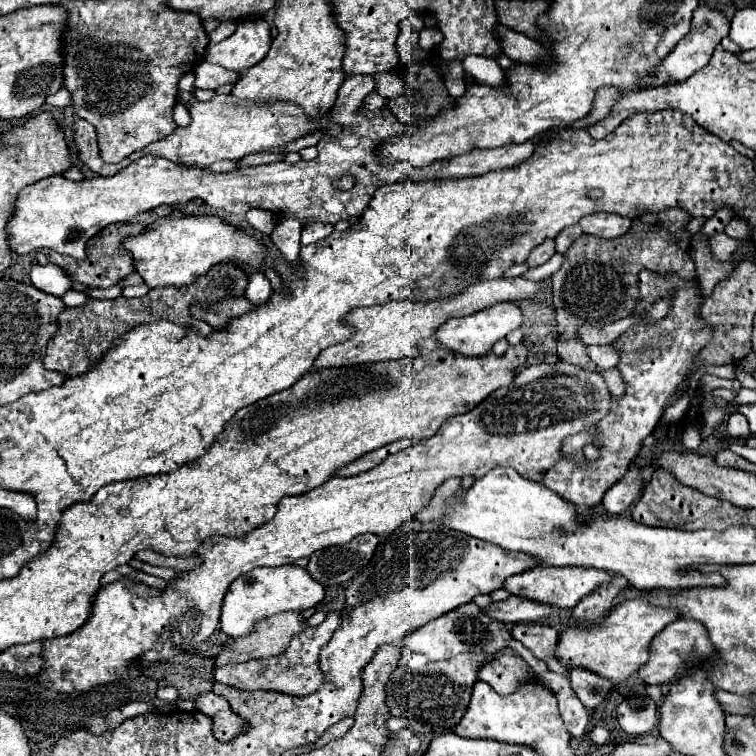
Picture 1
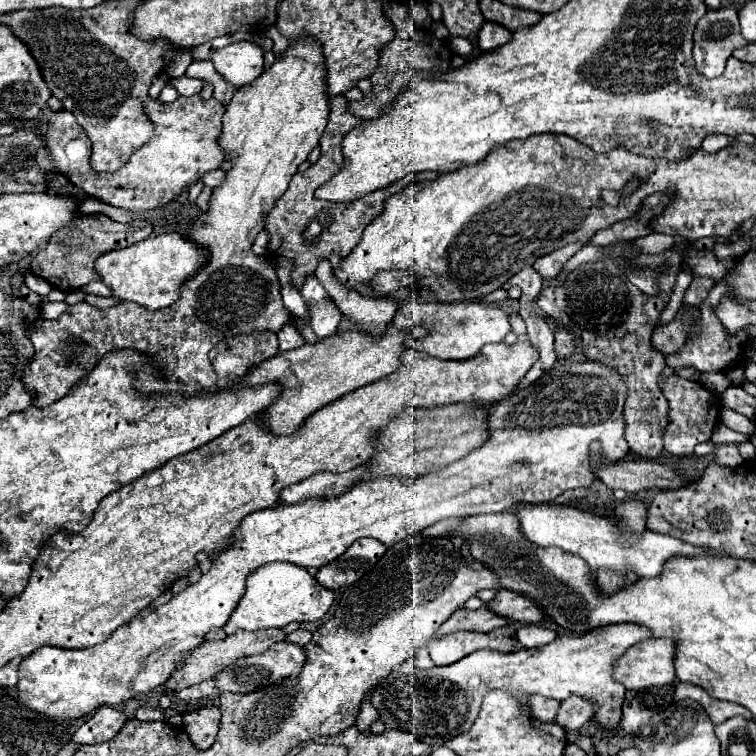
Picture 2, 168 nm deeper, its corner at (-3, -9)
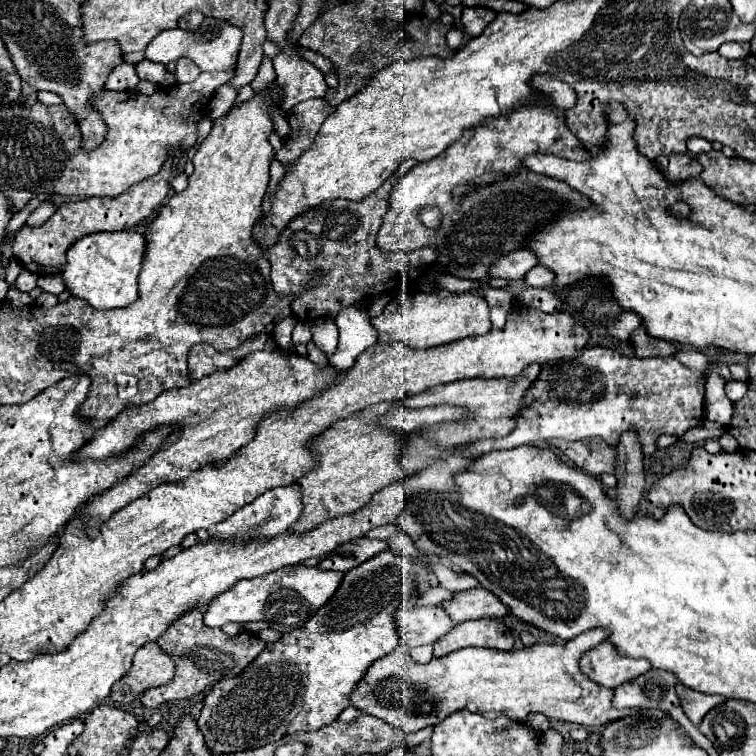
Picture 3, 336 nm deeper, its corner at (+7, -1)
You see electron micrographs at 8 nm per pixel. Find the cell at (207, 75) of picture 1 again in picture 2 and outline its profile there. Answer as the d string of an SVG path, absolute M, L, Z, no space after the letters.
M187 76L173 78L173 80L169 80L169 84L173 84L181 96L201 94L201 90L203 90L203 80L195 80L195 78L187 78Z

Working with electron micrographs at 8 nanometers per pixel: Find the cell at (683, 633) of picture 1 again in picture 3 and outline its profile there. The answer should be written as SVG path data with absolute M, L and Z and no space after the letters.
M605 640L581 656L579 668L589 680L607 688L617 688L619 684L651 670L651 662L643 658L619 656L615 646Z

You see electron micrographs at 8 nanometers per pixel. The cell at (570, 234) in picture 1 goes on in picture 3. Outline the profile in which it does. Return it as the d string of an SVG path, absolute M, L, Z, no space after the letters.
M517 250L501 256L501 260L495 260L493 268L489 268L489 276L517 280L517 278L523 278L533 266L537 266L535 254L529 250Z

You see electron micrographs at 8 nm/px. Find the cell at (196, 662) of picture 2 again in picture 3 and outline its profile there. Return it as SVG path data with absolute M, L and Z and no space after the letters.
M145 644L133 658L129 676L119 680L111 688L111 700L117 704L129 704L139 698L145 690L163 686L175 676L175 662L157 644Z

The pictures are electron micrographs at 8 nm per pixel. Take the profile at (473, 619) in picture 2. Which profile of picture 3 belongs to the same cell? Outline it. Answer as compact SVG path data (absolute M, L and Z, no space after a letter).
M437 606L397 608L395 620L397 634L409 650L423 644L433 644L439 636L443 636L455 626L455 622L451 622L449 616Z

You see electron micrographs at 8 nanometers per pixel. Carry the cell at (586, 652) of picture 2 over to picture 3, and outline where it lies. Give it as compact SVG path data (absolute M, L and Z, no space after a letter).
M603 630L583 632L567 642L535 644L523 650L499 652L487 648L463 648L443 658L433 658L429 664L417 664L409 650L399 644L389 656L375 660L349 694L351 706L363 714L375 716L403 730L417 732L425 726L435 726L457 710L483 714L485 718L509 716L523 722L527 714L541 712L549 720L575 722L585 728L605 726L623 716L633 716L639 710L621 712L613 706L613 690L585 678L579 670L579 658L585 650L603 642Z

